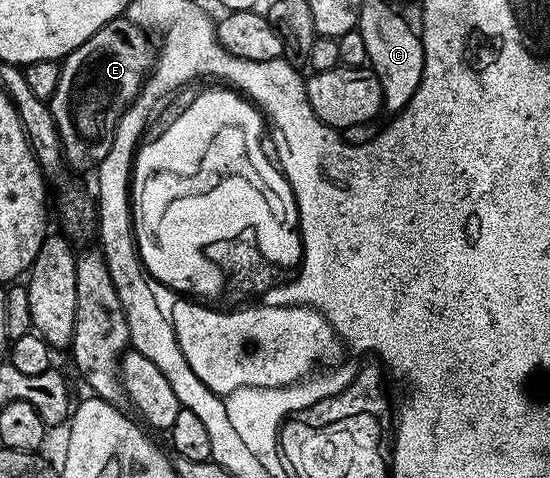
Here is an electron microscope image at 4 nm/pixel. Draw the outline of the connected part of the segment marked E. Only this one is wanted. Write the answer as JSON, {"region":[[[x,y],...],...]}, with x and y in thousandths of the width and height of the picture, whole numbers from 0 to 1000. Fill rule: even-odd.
{"region":[[[220,33],[195,46],[164,84],[156,84],[138,105],[129,105],[115,123],[105,159],[105,184],[98,184],[98,201],[91,215],[102,266],[109,278],[109,305],[116,314],[116,335],[125,349],[138,356],[173,358],[185,335],[200,318],[207,301],[211,264],[218,245],[233,232],[233,220],[255,197],[278,136],[280,96],[269,90],[271,73],[255,56]]]}

